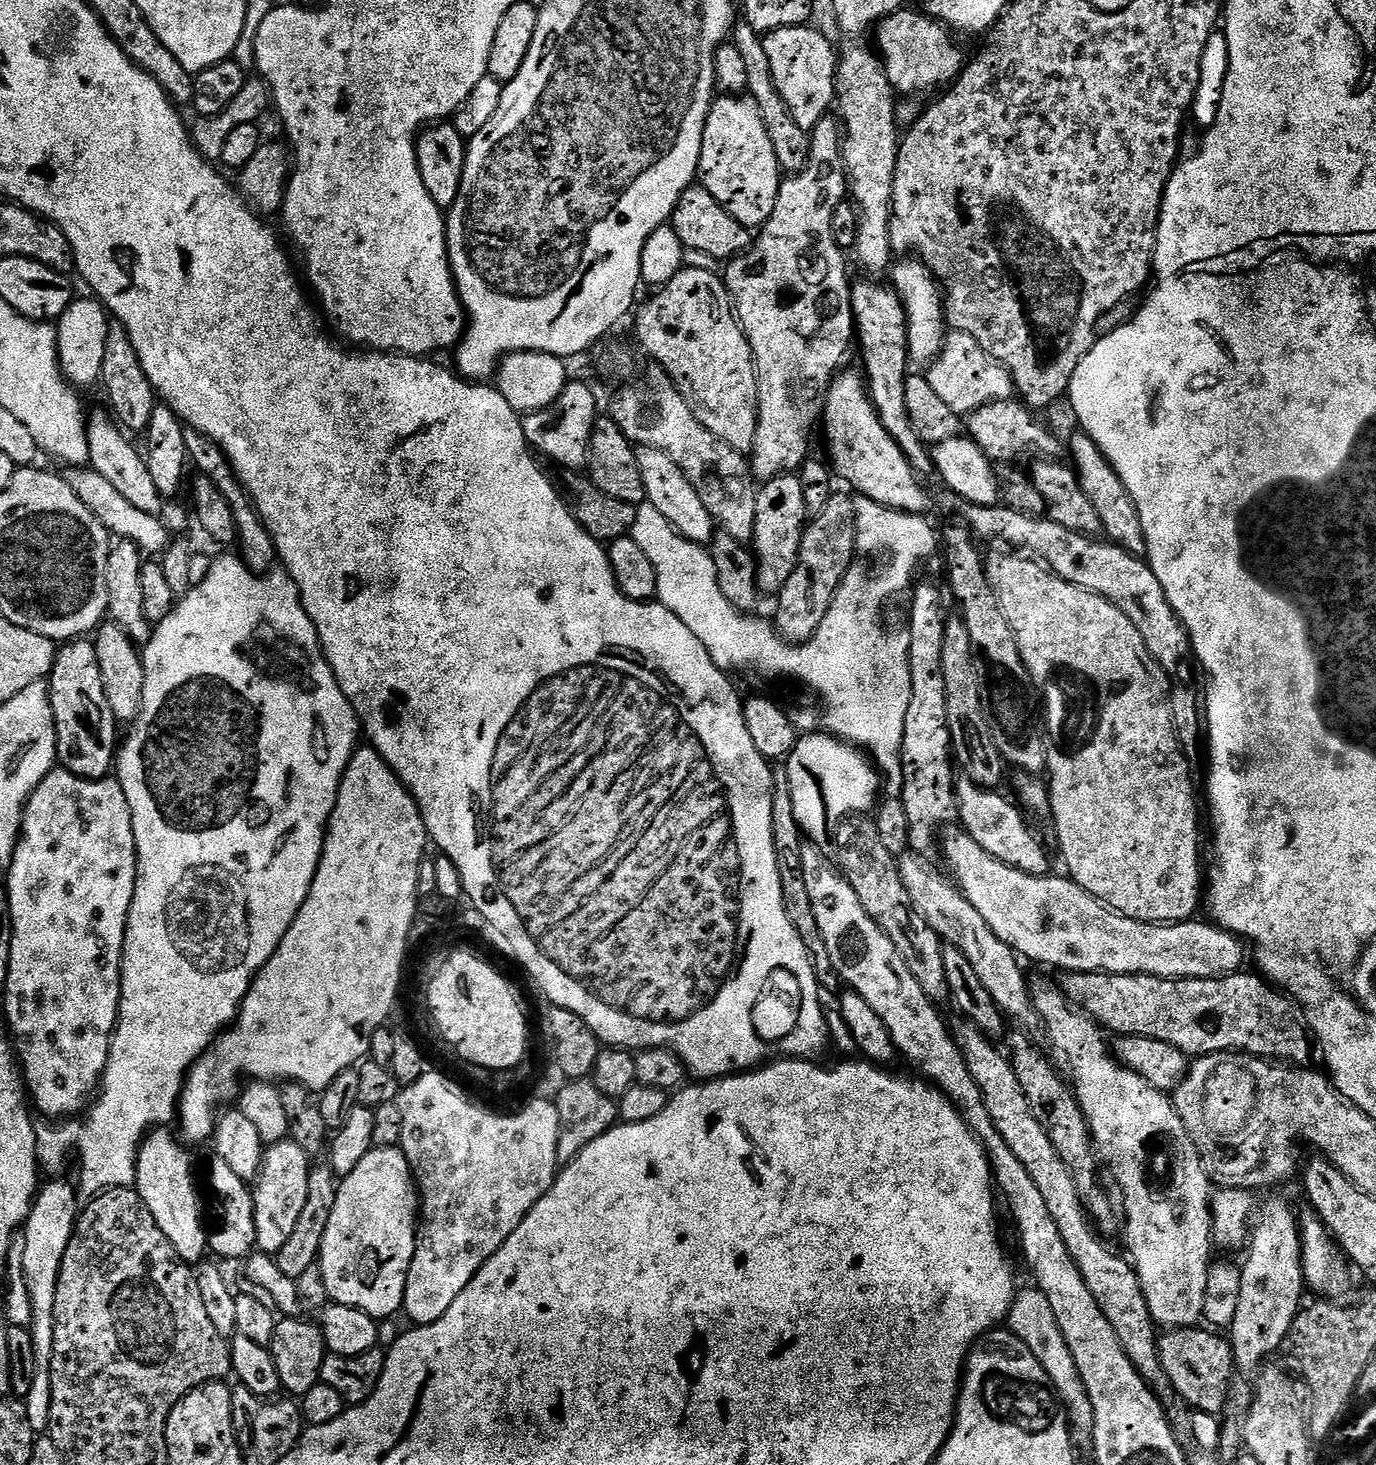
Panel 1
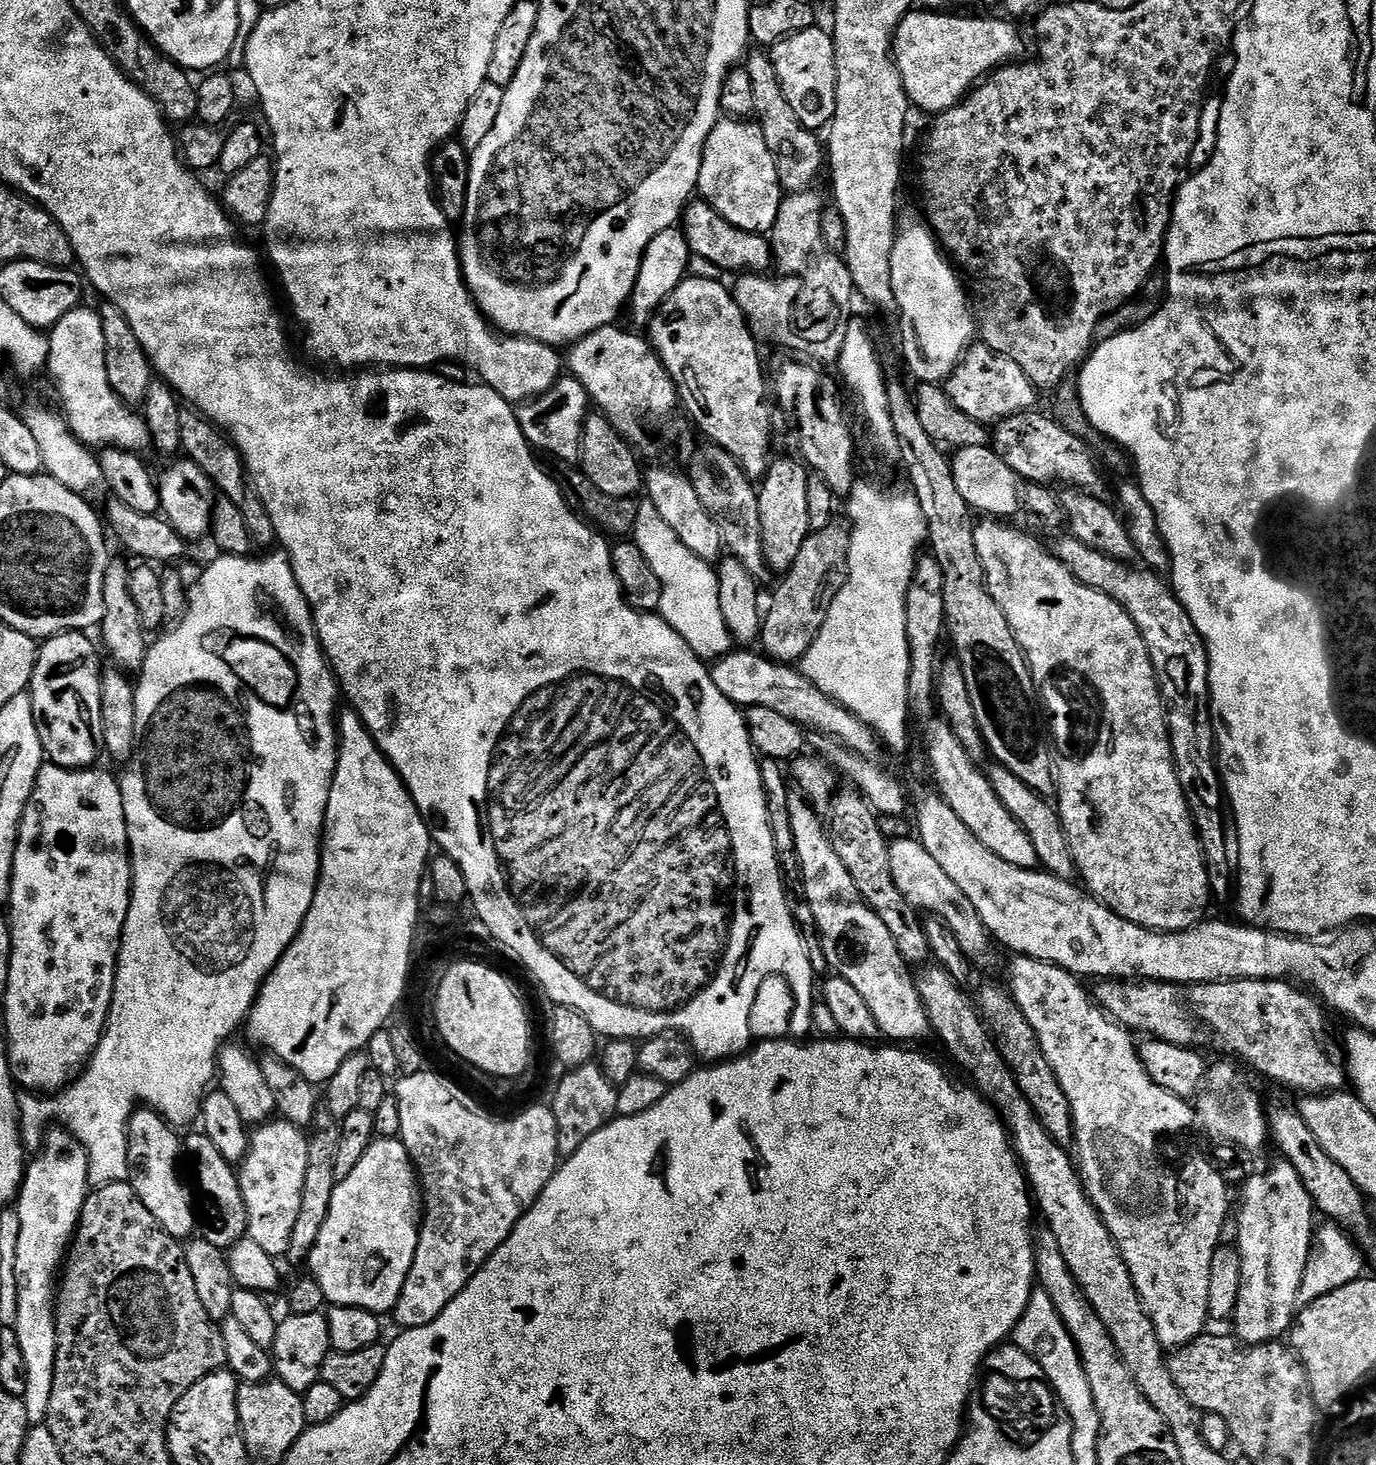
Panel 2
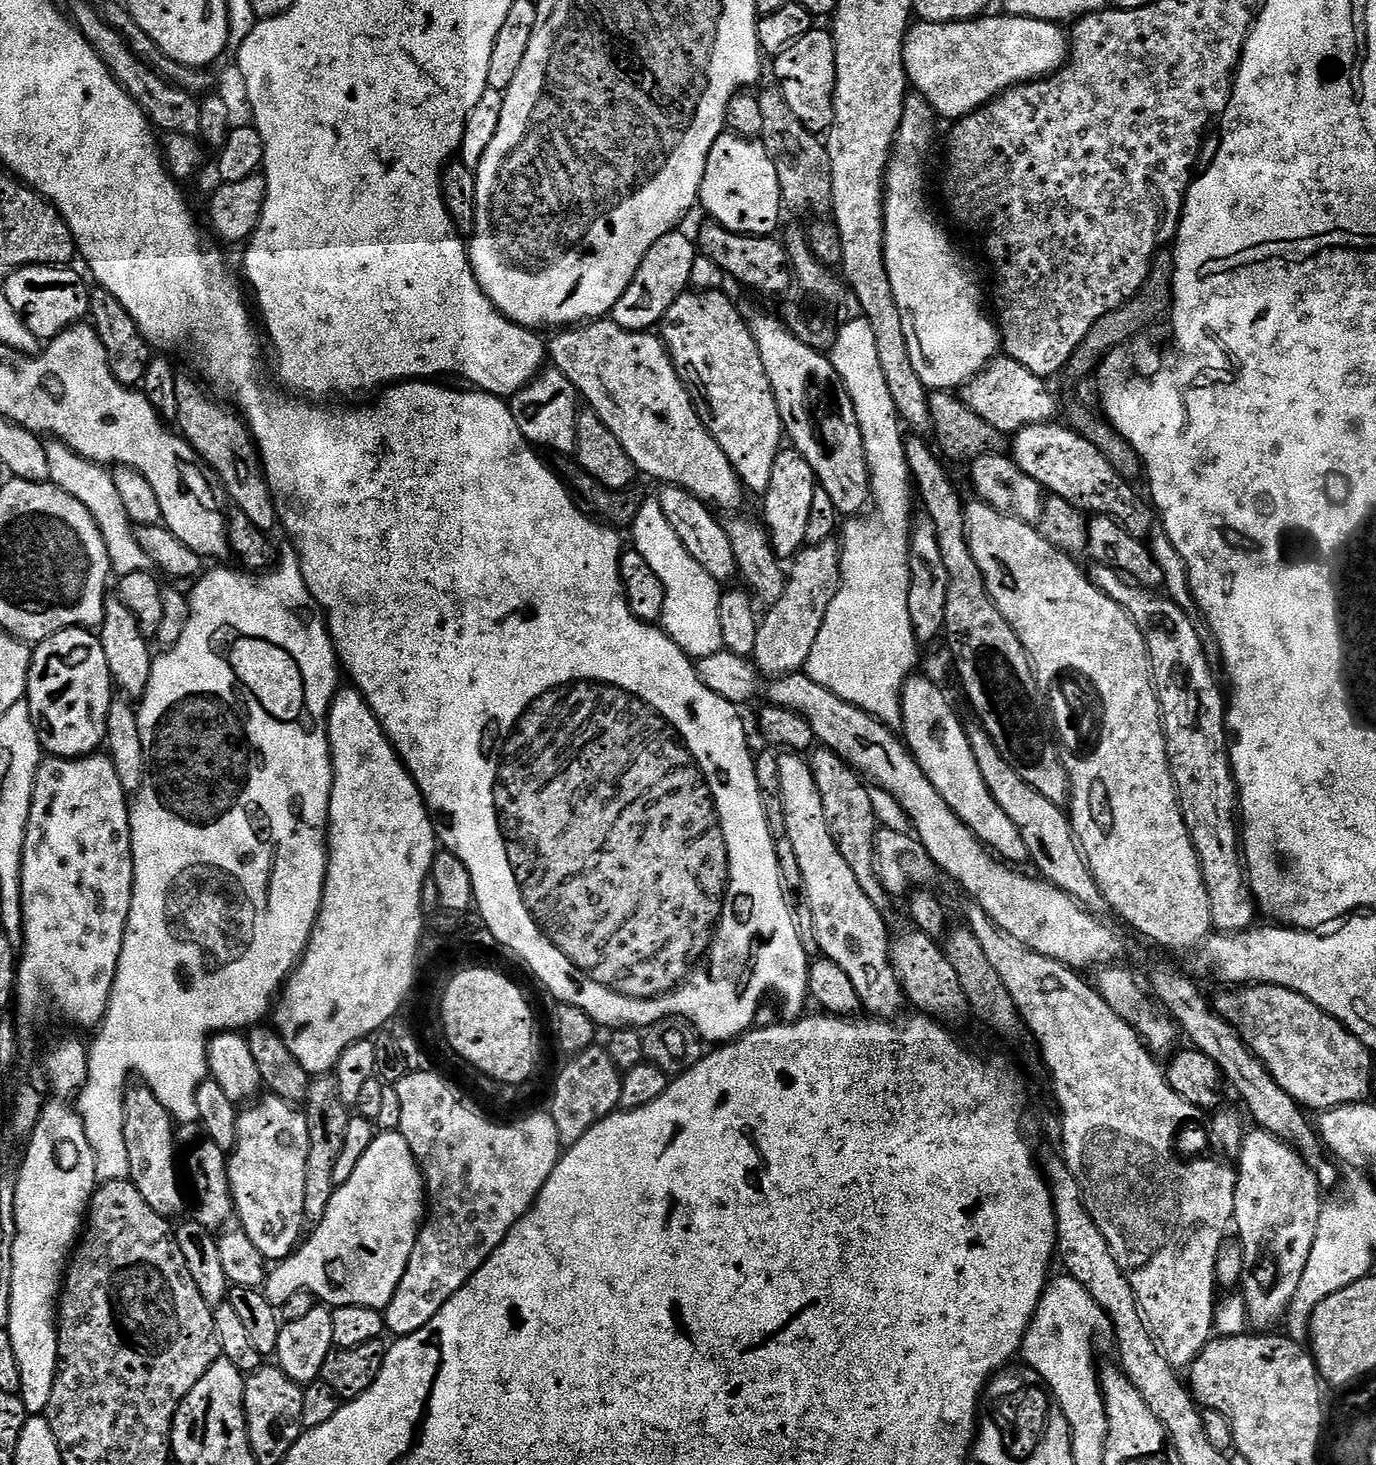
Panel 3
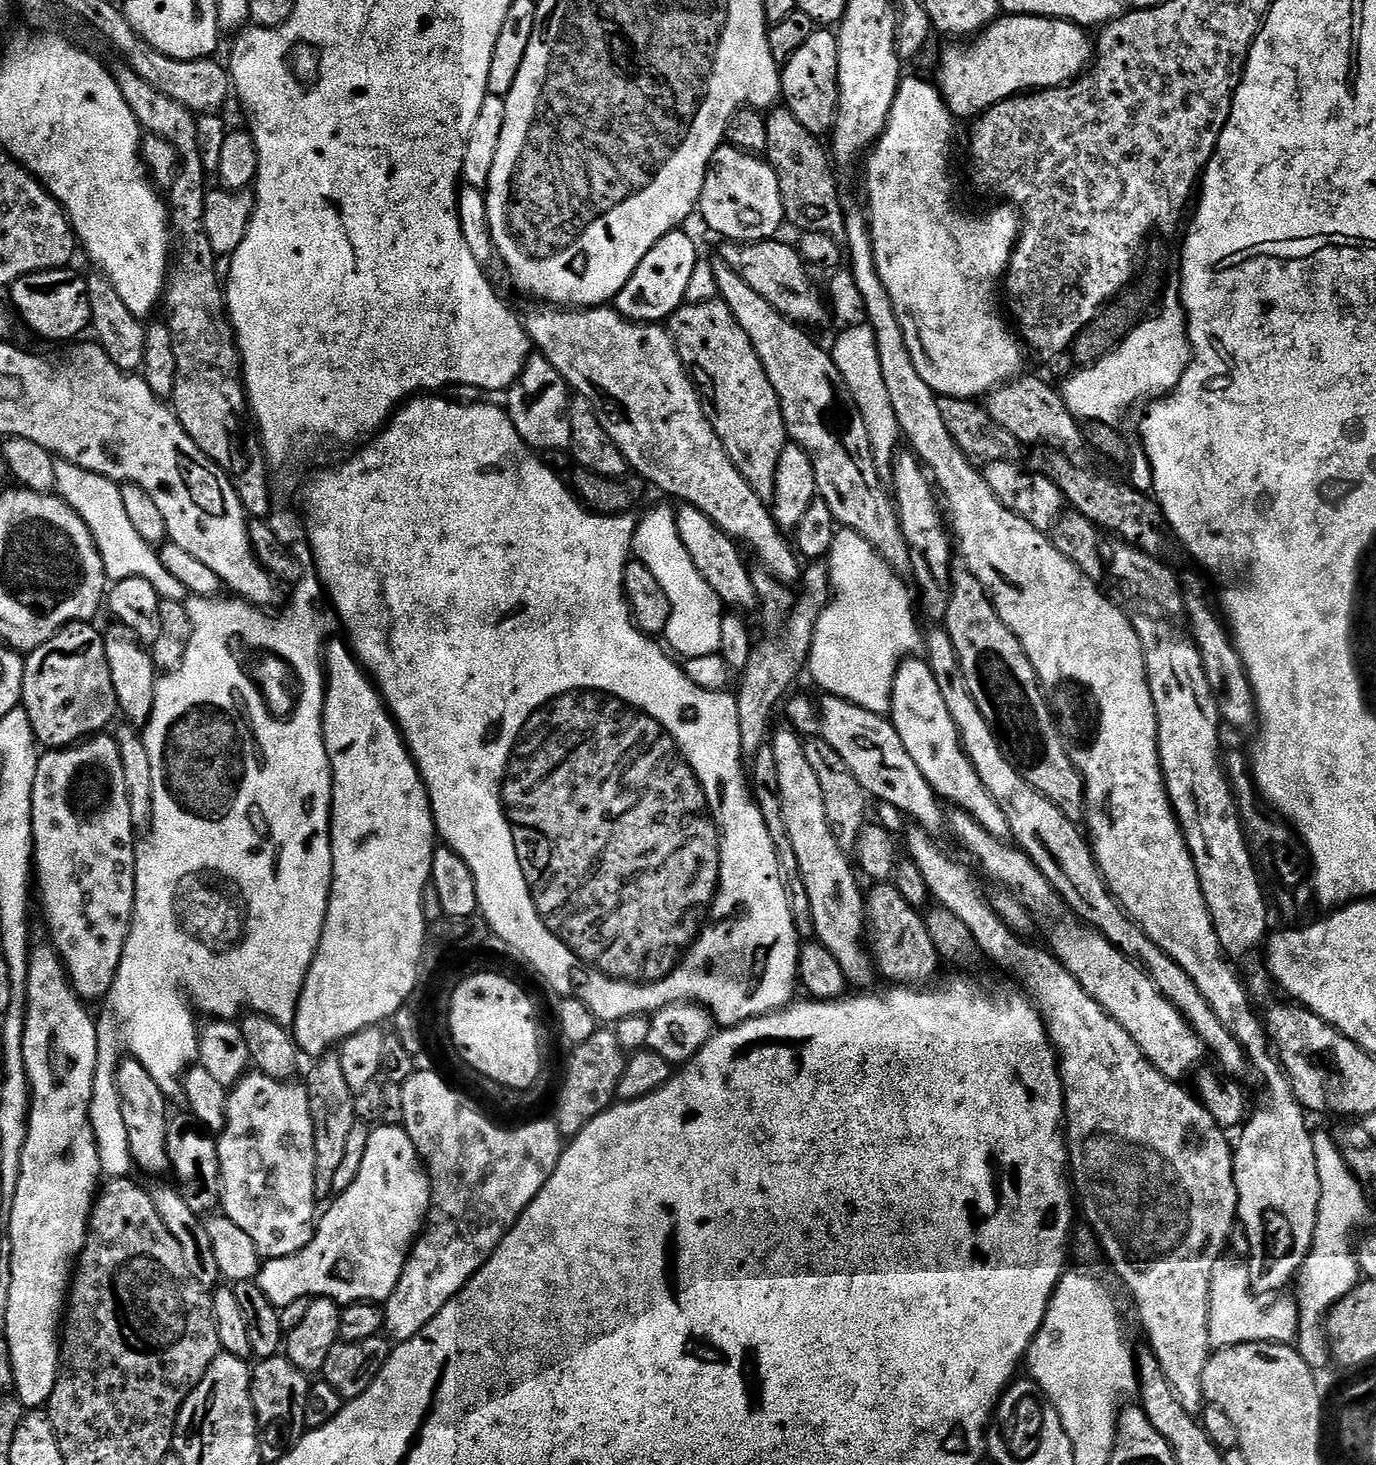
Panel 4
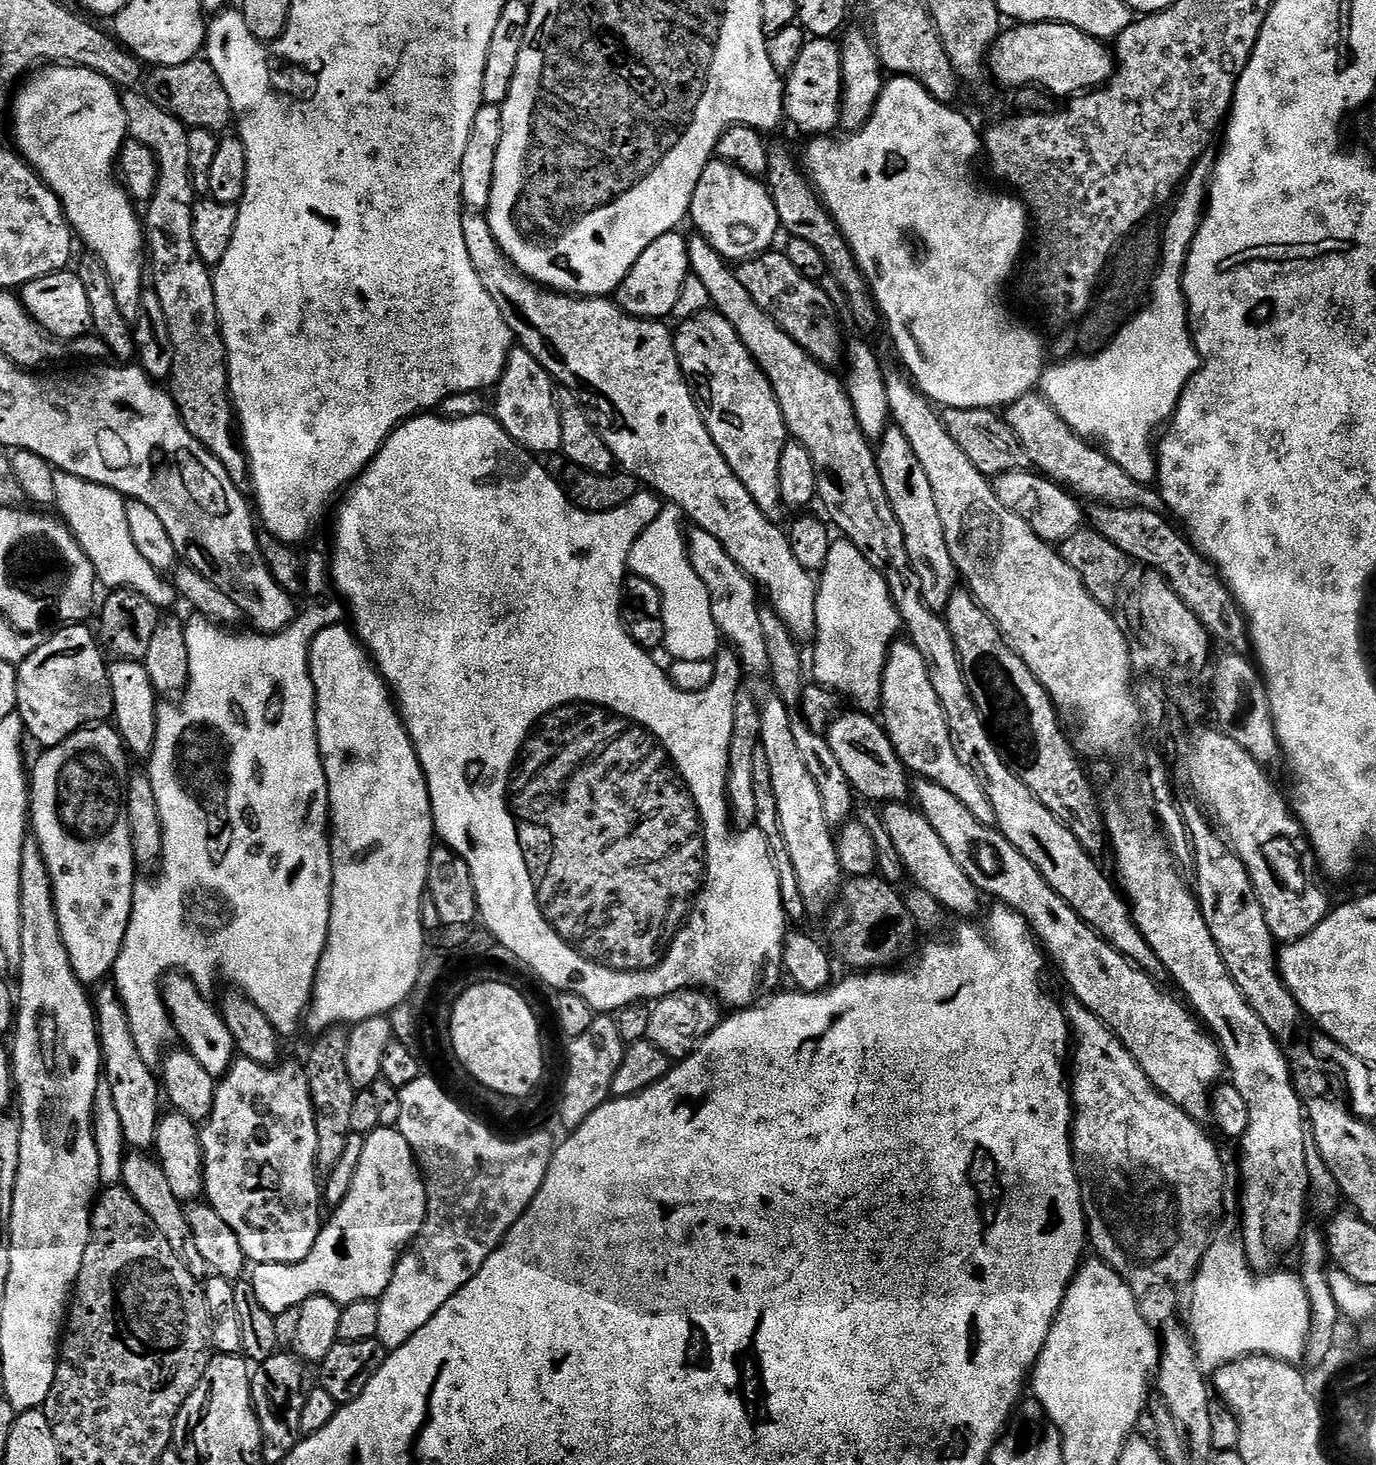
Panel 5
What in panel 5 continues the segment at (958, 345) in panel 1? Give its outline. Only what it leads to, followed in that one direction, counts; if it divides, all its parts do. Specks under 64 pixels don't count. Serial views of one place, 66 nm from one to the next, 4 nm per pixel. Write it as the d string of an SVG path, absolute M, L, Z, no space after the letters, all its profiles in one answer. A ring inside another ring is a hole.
M1029 394L1007 405L1008 425L1018 434L1030 453L1033 465L1045 477L1051 478L1061 486L1098 500L1110 506L1152 506L1156 496L1148 488L1136 484L1125 465L1113 460L1107 451L1080 436L1068 425L1051 401L1040 394ZM1037 395L1037 396L1036 396ZM1096 448L1097 449L1096 449ZM1100 451L1100 452L1099 452ZM1040 468L1041 469L1040 469Z

